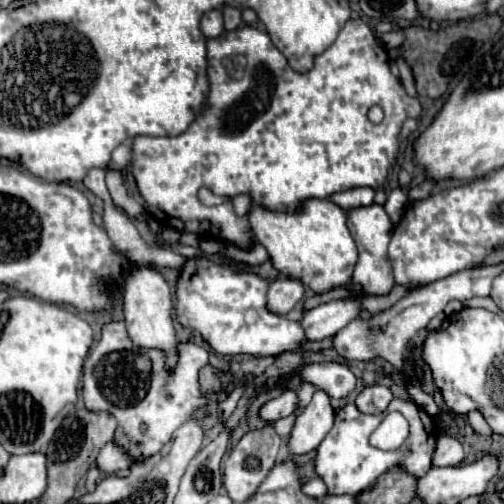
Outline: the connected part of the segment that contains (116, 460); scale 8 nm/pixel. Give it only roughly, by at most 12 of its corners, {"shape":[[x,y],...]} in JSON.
{"shape":[[111,441],[99,451],[103,473],[117,473],[133,465],[133,457]]}

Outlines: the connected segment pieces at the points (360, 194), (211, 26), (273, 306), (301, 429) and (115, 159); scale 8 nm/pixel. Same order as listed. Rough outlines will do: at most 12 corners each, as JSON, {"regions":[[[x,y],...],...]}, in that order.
{"regions":[[[355,187],[329,199],[341,209],[371,205],[375,191]],[[219,9],[205,13],[201,31],[209,39],[225,31]],[[299,279],[269,285],[267,307],[285,315],[303,299]],[[315,391],[289,433],[289,455],[319,447],[335,411],[325,391]],[[123,143],[111,155],[107,169],[125,169],[131,161],[131,145]]]}

